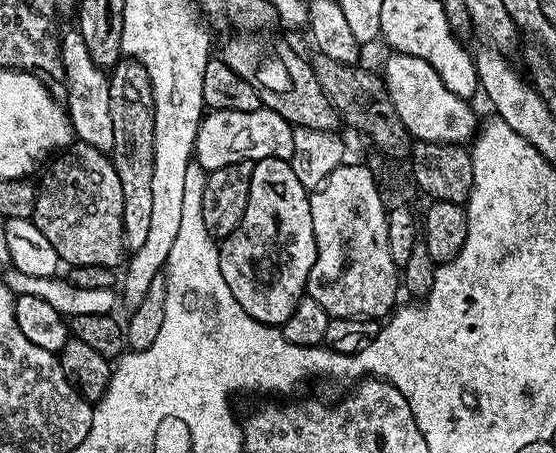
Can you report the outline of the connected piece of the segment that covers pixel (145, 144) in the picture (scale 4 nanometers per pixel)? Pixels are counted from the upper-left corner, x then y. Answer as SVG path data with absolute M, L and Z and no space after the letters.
M121 58L108 76L110 87L110 116L114 123L114 145L110 152L111 161L117 169L122 183L122 196L125 205L122 207L122 225L124 241L129 252L137 251L146 242L150 229L150 212L152 212L152 191L150 181L154 177L154 97L150 77L146 77L146 69L136 59Z

